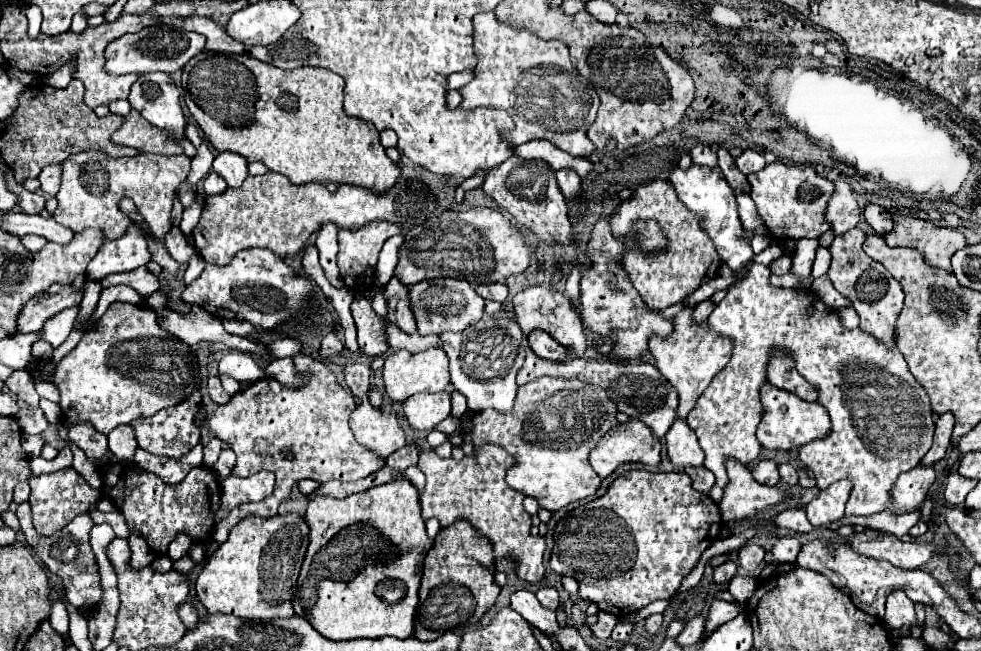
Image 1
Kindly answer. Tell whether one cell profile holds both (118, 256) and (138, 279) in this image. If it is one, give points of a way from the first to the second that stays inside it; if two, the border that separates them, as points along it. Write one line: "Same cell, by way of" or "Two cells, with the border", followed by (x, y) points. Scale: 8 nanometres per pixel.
Two cells, with the border (98, 282), (102, 280), (102, 278), (107, 278), (110, 274), (126, 273), (130, 272), (130, 270), (135, 270), (138, 269), (140, 266), (146, 265)

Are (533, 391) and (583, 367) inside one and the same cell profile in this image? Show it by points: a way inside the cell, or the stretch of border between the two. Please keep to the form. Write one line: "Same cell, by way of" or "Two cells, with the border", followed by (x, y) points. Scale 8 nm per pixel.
Two cells, with the border (519, 386), (523, 386), (542, 376), (578, 379), (582, 380), (582, 382), (600, 385), (604, 388), (617, 402), (619, 411)

